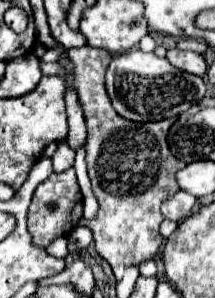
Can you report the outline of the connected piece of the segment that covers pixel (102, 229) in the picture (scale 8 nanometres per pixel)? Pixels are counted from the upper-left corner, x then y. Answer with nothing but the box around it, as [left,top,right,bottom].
[69,46,185,280]

